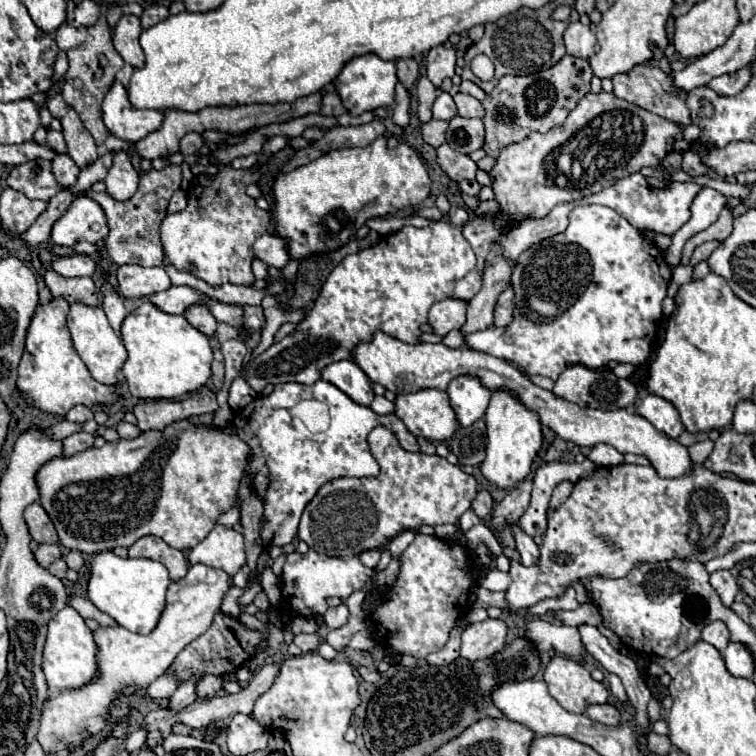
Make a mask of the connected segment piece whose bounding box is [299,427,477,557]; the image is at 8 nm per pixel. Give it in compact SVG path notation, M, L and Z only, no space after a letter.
M387 427L369 433L369 448L380 466L379 477L333 479L305 507L299 539L331 557L351 557L367 549L383 549L395 535L421 525L457 523L477 495L477 481L439 455L403 451Z

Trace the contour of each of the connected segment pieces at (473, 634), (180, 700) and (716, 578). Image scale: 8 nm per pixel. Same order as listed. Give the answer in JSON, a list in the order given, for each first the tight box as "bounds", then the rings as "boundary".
[{"bounds":[461,619,507,661],"boundary":[[[487,619],[469,625],[461,635],[461,657],[469,661],[487,659],[505,647],[507,623],[503,619]]]},{"bounds":[169,679,197,711],"boundary":[[[195,679],[183,683],[177,687],[177,691],[169,697],[169,709],[173,711],[181,711],[183,707],[191,705],[193,701],[197,701],[197,693],[195,693]]]},{"bounds":[709,571,737,607],"boundary":[[[715,571],[711,573],[711,579],[709,579],[711,587],[715,587],[717,595],[721,597],[721,603],[725,607],[731,607],[731,603],[735,601],[735,595],[737,595],[737,583],[735,583],[735,577],[731,575],[731,571]]]}]

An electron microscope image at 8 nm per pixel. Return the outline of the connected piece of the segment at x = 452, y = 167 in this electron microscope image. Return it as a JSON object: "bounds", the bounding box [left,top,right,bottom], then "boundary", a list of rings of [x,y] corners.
{"bounds":[437,143,477,181],"boundary":[[[443,143],[437,149],[437,161],[439,161],[441,169],[447,173],[447,177],[453,179],[453,181],[475,179],[477,165],[467,155],[463,155],[463,153],[447,147],[447,143]]]}

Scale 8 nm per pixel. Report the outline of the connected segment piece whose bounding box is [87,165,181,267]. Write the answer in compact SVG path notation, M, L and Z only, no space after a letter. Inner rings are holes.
M169 165L163 171L149 171L139 177L139 189L129 201L115 201L107 193L95 193L87 191L87 197L95 199L105 215L107 215L107 225L109 225L109 237L105 239L105 251L117 265L143 265L143 267L153 267L161 265L165 255L163 255L163 245L159 241L159 225L167 215L167 205L171 195L181 187L181 167L179 165Z

